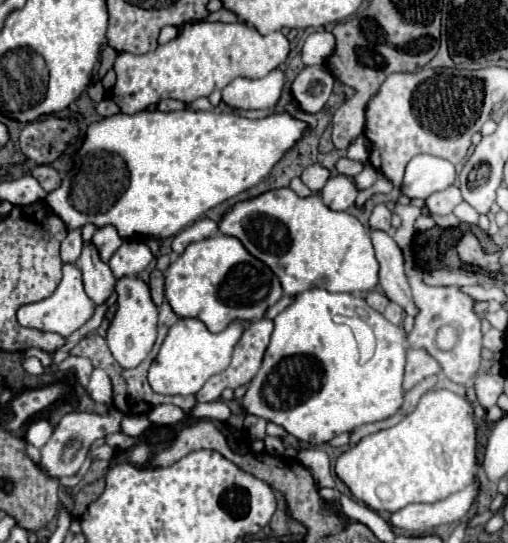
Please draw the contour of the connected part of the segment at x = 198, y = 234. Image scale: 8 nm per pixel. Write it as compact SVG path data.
M199 219L199 221L191 223L189 227L185 227L181 233L177 233L175 239L173 239L173 243L171 243L171 247L173 247L175 253L183 253L189 243L213 237L217 233L219 233L219 229L217 229L215 221L211 221L211 219Z

